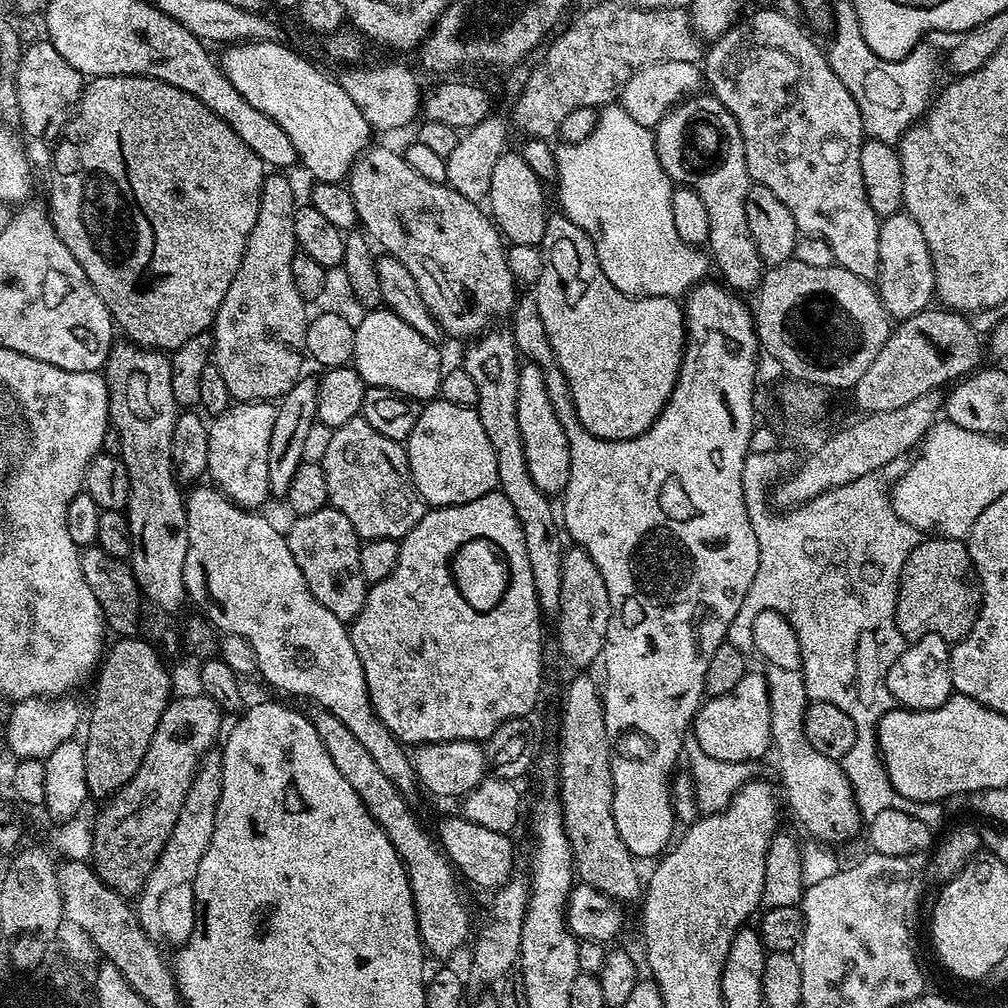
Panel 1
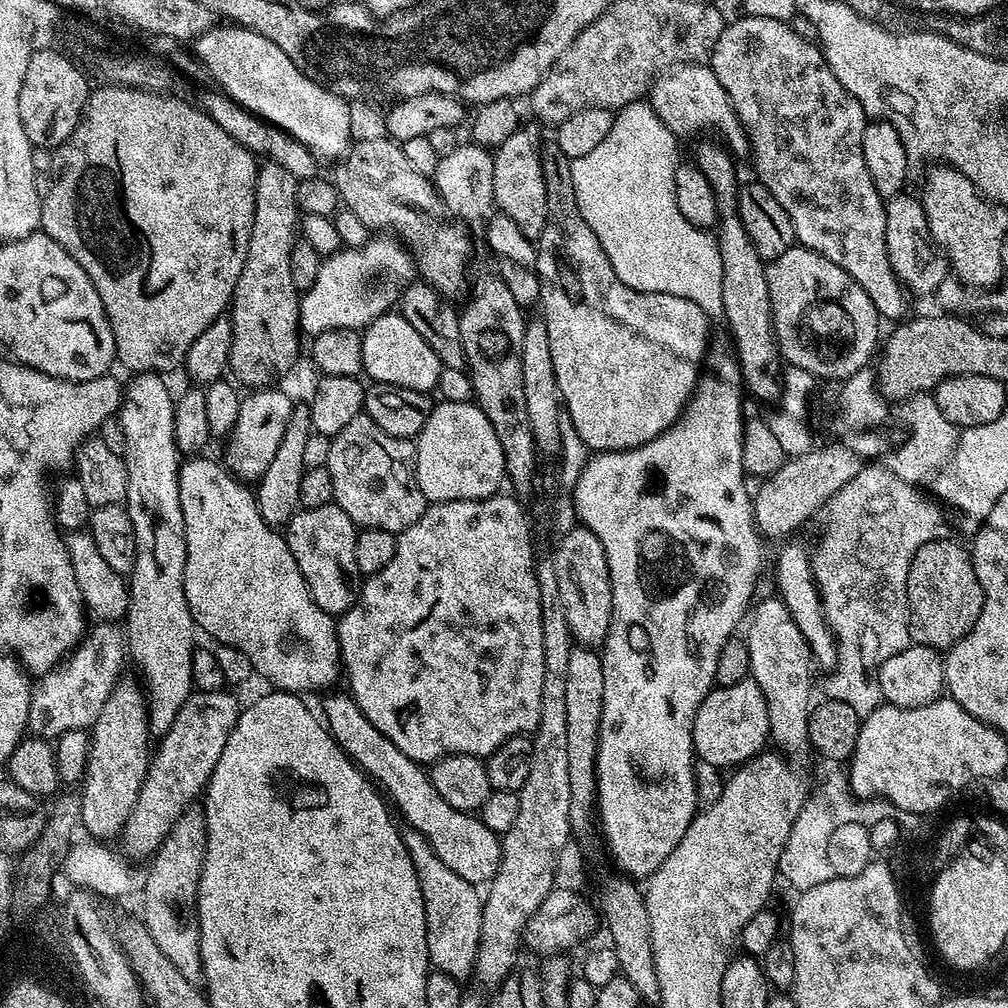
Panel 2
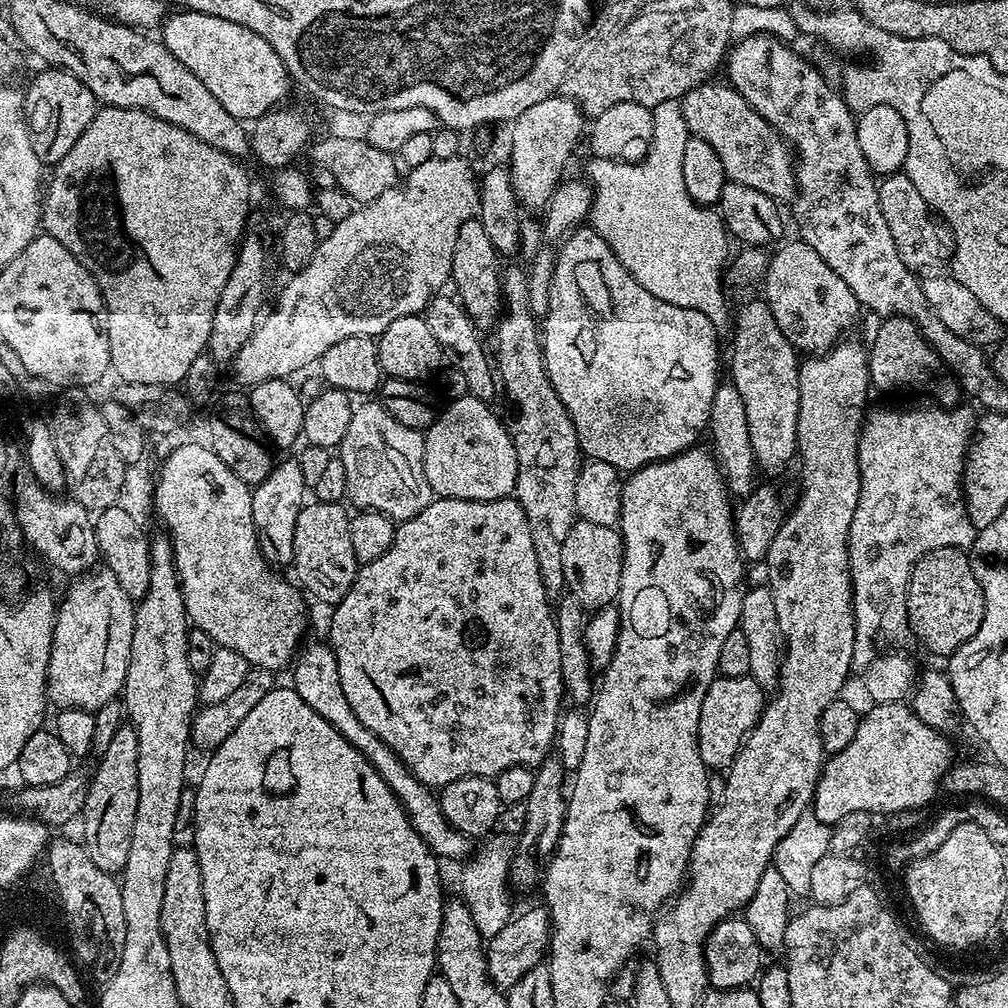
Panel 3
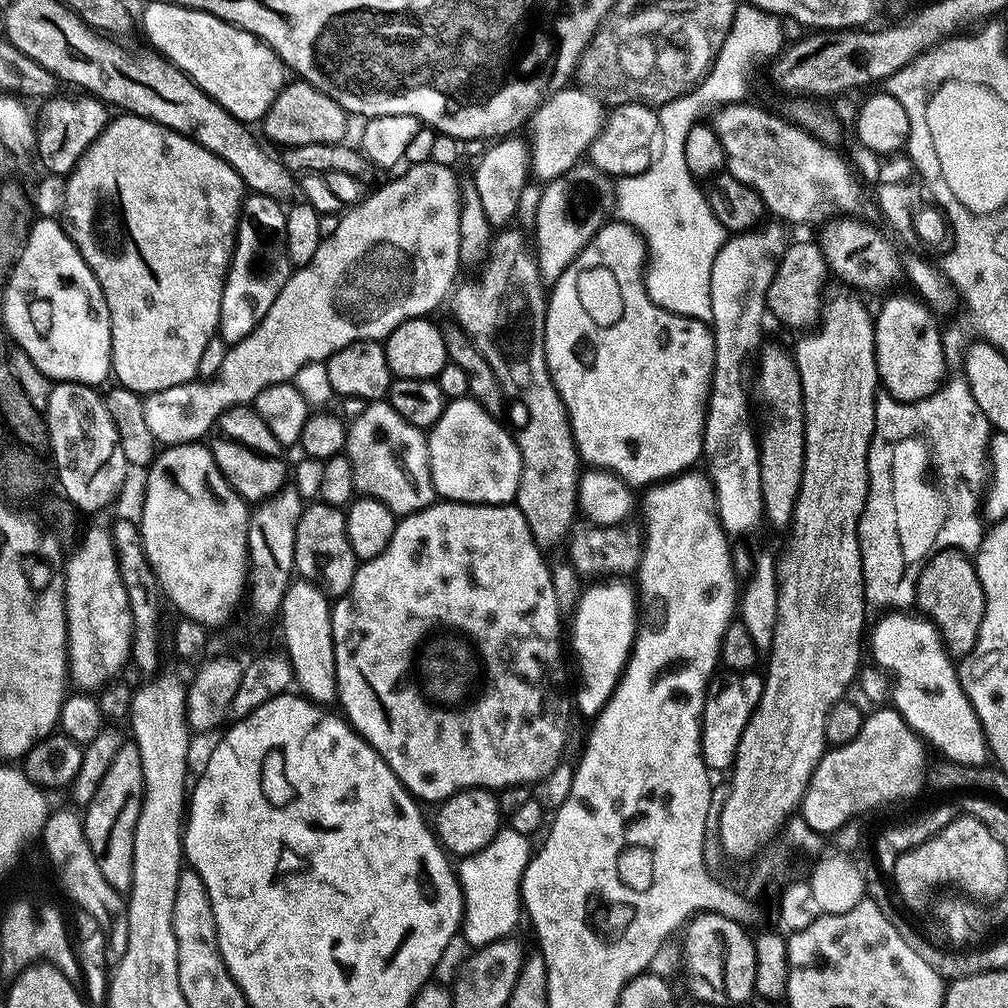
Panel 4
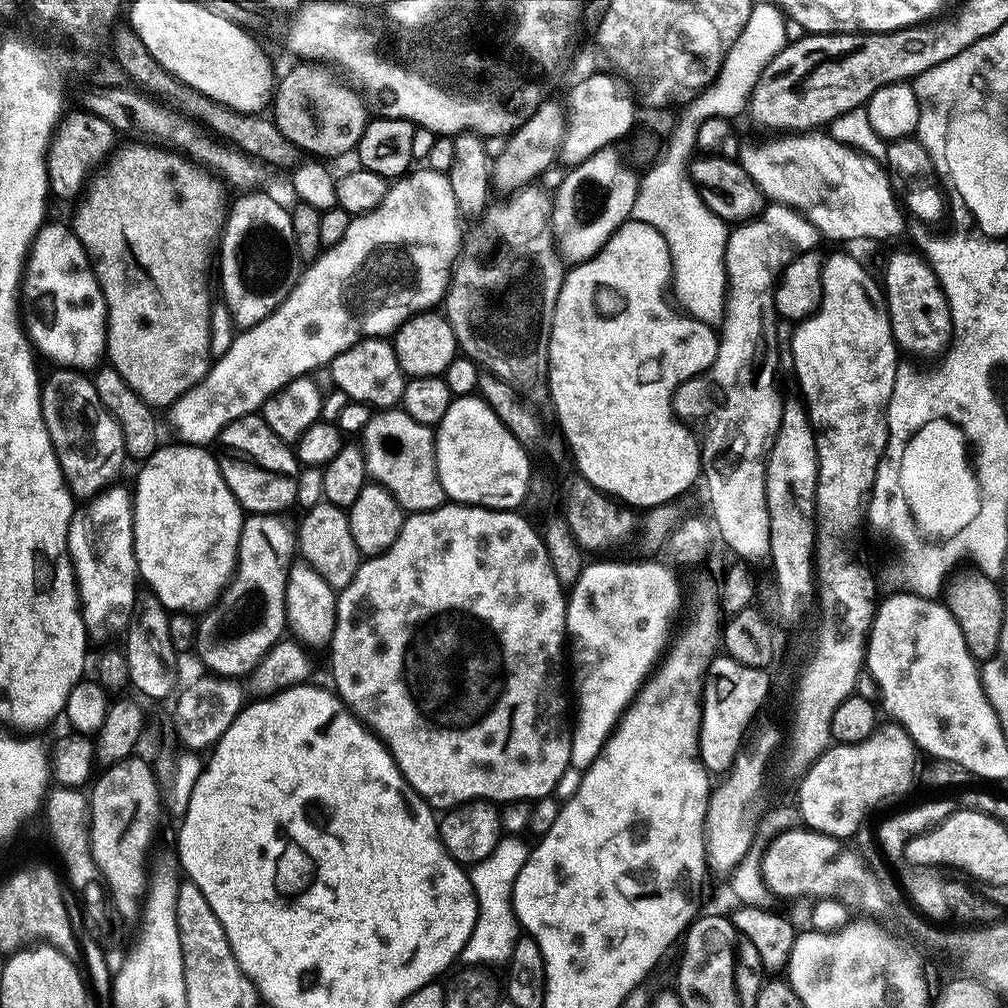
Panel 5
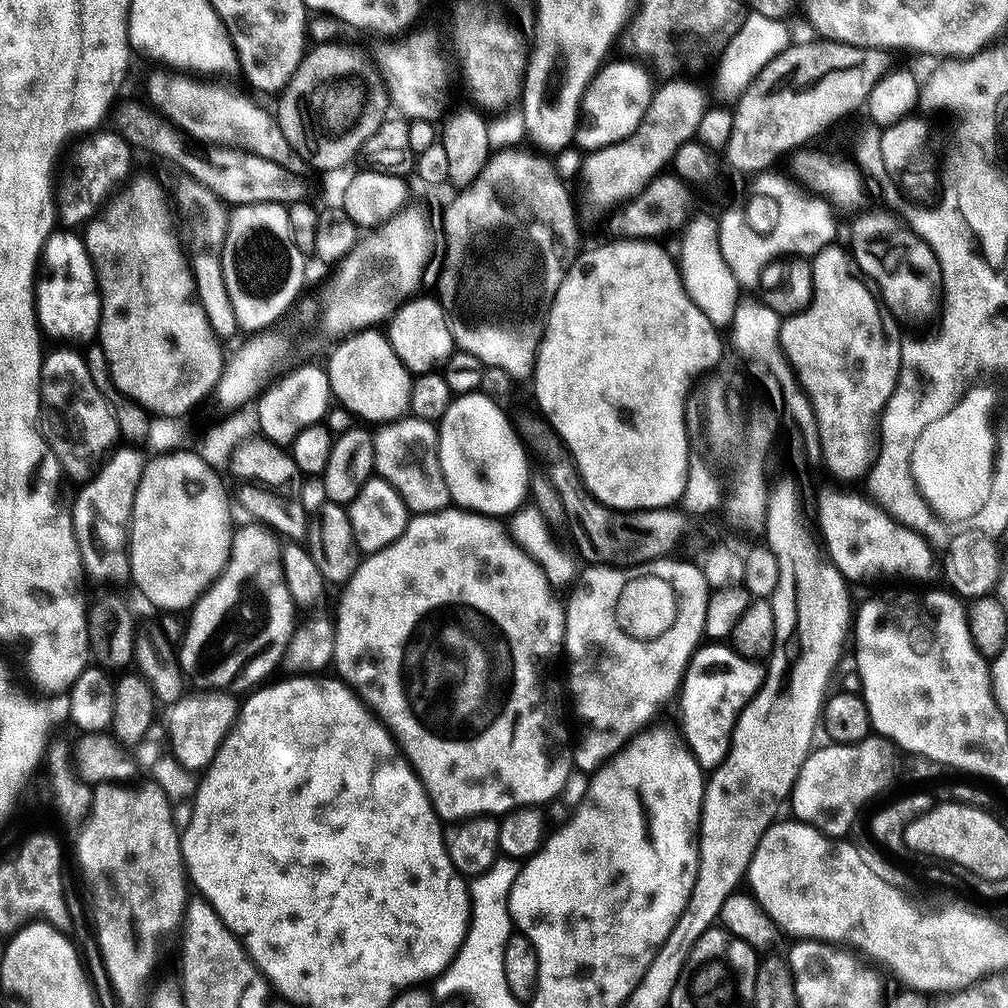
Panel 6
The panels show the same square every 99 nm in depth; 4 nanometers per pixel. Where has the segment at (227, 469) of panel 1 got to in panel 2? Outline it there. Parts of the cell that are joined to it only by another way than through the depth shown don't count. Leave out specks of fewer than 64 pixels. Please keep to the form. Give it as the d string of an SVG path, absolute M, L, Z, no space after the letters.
M269 386L263 390L252 390L241 399L237 420L226 436L228 449L222 455L223 463L229 472L241 482L259 482L262 474L266 474L266 466L274 459L274 453L282 444L282 434L286 434L286 422L294 407L284 392L275 392Z

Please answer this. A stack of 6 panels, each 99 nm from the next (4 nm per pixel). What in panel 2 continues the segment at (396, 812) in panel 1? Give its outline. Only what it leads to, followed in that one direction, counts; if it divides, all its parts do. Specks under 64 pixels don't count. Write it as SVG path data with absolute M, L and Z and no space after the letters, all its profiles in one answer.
M408 830L403 833L404 845L414 862L418 882L422 886L422 898L426 910L426 946L428 963L437 972L450 974L450 978L464 982L472 975L472 967L478 954L478 942L482 930L484 901L477 885L458 878L430 846L421 832Z

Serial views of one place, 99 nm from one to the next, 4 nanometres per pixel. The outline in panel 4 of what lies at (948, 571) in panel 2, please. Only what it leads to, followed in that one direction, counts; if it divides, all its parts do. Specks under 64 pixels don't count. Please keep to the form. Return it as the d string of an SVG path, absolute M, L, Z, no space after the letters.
M940 548L933 551L919 569L914 585L915 607L935 624L949 653L963 658L972 652L984 617L984 591L982 582L978 582L975 563L955 548Z

